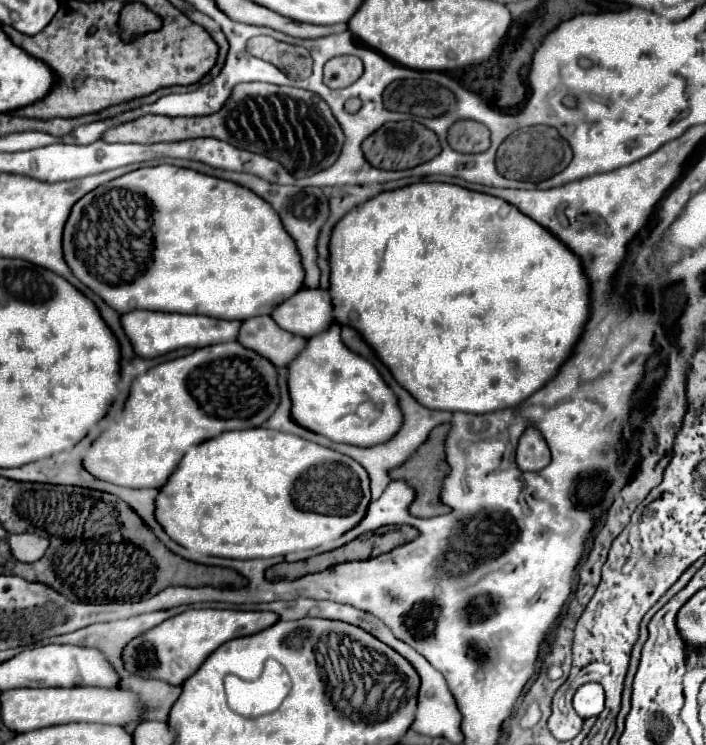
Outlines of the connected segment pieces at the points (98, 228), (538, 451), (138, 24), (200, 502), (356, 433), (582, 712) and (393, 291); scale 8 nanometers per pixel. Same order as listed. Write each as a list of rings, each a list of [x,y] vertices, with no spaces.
[[[158,165],[158,167],[142,167],[132,173],[126,173],[122,177],[116,177],[108,183],[102,183],[100,187],[92,189],[88,195],[78,199],[68,215],[68,221],[64,225],[62,235],[62,249],[64,249],[64,261],[72,269],[72,273],[90,287],[96,295],[104,299],[106,305],[110,305],[118,313],[128,313],[134,309],[148,309],[148,311],[176,312],[181,314],[205,315],[216,319],[244,321],[248,317],[270,315],[276,305],[286,301],[290,295],[294,295],[304,281],[304,269],[300,263],[300,255],[296,251],[294,241],[284,231],[280,217],[264,199],[260,199],[250,189],[236,185],[232,181],[222,181],[216,177],[202,175],[192,169],[182,169],[174,165]]]
[[[534,427],[526,429],[520,437],[516,463],[520,471],[540,471],[550,463],[550,449]]]
[[[126,3],[122,11],[122,23],[124,23],[122,27],[130,27],[130,33],[126,33],[124,37],[156,31],[162,27],[162,19],[156,13],[152,13],[148,7],[144,7],[142,3]]]
[[[258,427],[258,429],[248,429],[248,431],[224,431],[224,435],[218,435],[216,439],[208,443],[200,443],[200,447],[192,447],[192,451],[188,451],[188,455],[180,459],[180,467],[172,471],[172,479],[168,479],[168,485],[164,483],[164,487],[160,489],[160,495],[156,497],[156,521],[164,527],[168,537],[172,537],[178,545],[190,551],[196,551],[202,555],[214,555],[214,557],[228,557],[228,559],[258,559],[258,557],[278,557],[278,555],[288,555],[292,551],[314,549],[326,541],[340,537],[342,533],[346,533],[348,529],[360,523],[360,519],[364,517],[368,509],[368,503],[370,503],[368,473],[360,463],[356,463],[354,459],[338,451],[306,441],[302,437]]]
[[[340,325],[328,327],[324,335],[316,335],[316,339],[308,339],[308,347],[304,347],[304,355],[296,359],[296,363],[288,363],[288,393],[292,401],[292,419],[314,433],[320,433],[338,443],[350,443],[360,447],[372,447],[376,443],[384,443],[396,435],[402,423],[400,407],[396,403],[394,393],[384,383],[376,367],[360,355],[354,355],[340,341]]]
[[[586,683],[574,693],[572,705],[582,719],[598,717],[604,709],[604,689],[600,683]]]
[[[414,183],[402,189],[384,191],[348,211],[334,225],[330,235],[330,291],[334,303],[332,315],[336,315],[336,321],[362,333],[362,339],[392,371],[392,377],[410,391],[420,405],[440,411],[490,413],[516,407],[556,375],[558,367],[572,353],[572,347],[582,333],[582,325],[588,319],[588,281],[582,273],[580,259],[572,255],[566,245],[504,199],[448,183]]]

